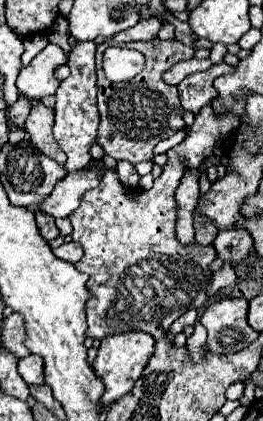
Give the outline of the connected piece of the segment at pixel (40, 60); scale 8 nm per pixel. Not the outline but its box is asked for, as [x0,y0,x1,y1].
[16,43,66,98]

